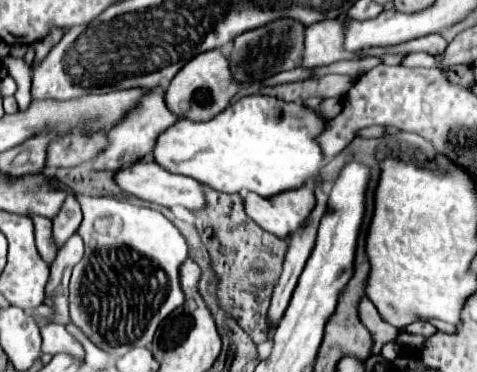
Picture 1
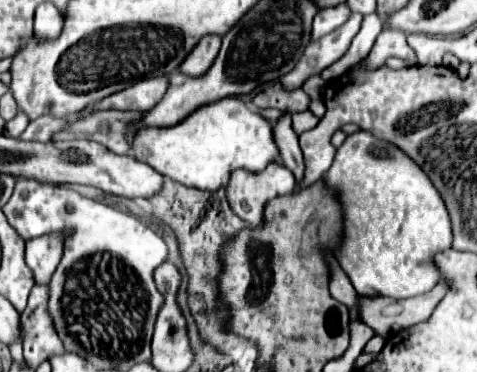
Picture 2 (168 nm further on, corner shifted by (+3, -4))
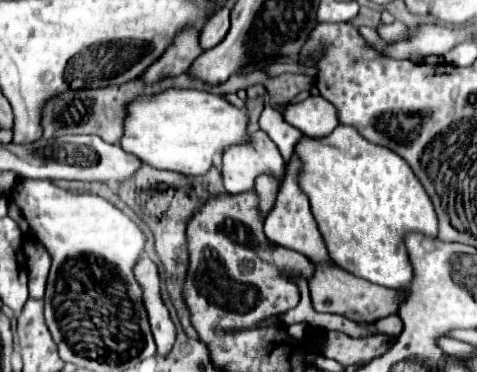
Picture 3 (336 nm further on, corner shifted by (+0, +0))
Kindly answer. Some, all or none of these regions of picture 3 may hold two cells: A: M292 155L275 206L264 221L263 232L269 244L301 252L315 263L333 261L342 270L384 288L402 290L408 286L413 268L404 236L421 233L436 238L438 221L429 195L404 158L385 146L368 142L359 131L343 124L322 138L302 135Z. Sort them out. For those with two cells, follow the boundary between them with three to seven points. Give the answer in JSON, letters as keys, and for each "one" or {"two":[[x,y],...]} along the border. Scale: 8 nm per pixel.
{"A":{"two":[[293,156],[299,162],[296,171],[298,188],[307,199],[310,214],[330,260]]}}

